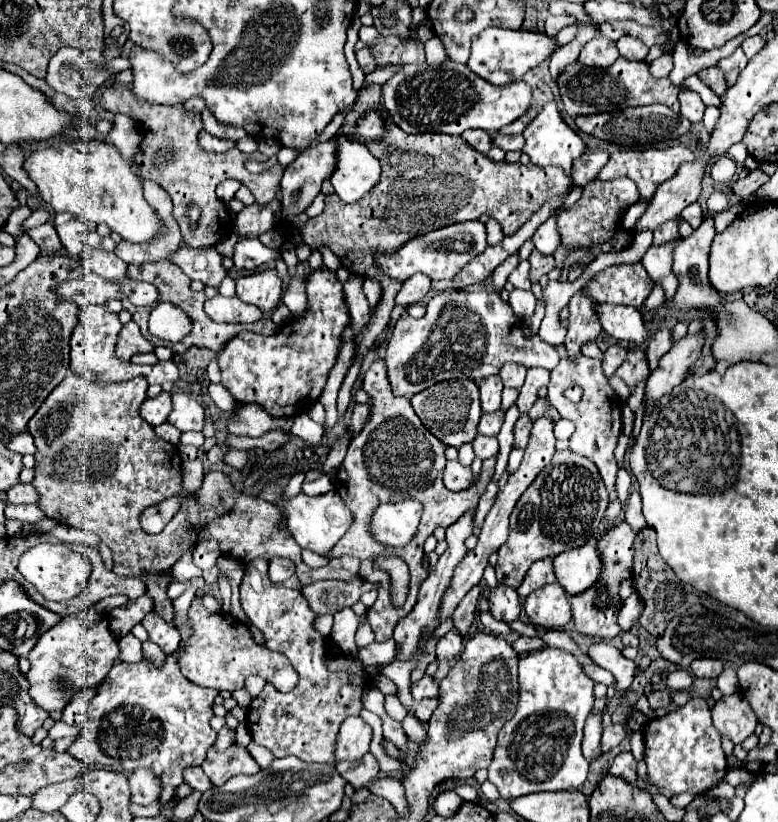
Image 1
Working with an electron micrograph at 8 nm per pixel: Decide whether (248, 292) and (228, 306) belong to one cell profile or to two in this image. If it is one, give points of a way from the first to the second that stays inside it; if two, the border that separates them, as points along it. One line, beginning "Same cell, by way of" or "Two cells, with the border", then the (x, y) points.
Two cells, with the border (236, 296), (239, 297), (239, 299), (241, 299), (243, 303), (248, 303), (249, 305), (255, 305), (255, 307), (258, 307), (263, 312), (264, 315)

